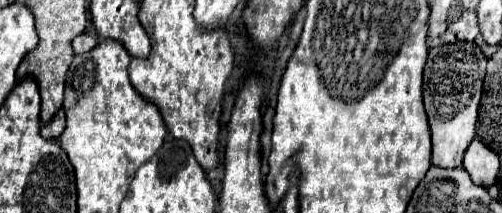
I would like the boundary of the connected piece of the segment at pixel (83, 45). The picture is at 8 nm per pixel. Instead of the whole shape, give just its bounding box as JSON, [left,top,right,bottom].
[73,34,97,54]

